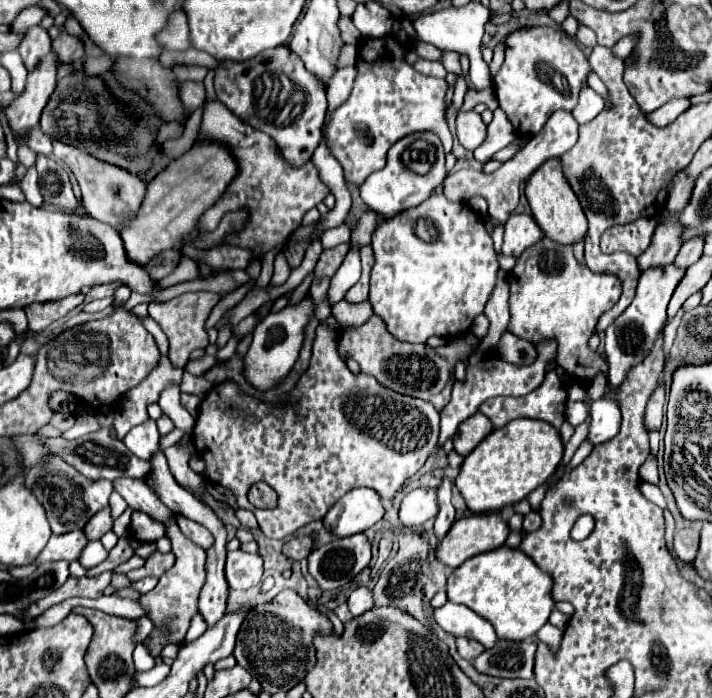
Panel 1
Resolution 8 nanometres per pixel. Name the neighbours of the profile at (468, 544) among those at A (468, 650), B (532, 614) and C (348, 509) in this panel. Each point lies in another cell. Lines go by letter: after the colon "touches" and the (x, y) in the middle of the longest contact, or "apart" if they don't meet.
A: apart
B: touches (477, 554)
C: apart

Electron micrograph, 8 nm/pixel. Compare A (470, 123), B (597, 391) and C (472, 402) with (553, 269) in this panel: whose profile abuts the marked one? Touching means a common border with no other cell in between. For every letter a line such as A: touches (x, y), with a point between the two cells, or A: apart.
A: apart
B: touches (596, 375)
C: touches (555, 346)

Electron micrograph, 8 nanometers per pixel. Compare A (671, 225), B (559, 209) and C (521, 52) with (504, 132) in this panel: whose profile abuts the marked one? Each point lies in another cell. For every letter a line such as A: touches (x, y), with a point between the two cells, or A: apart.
A: apart
B: apart
C: touches (508, 120)

